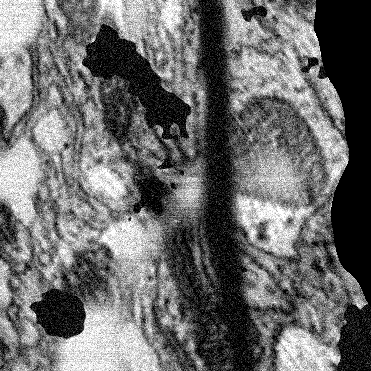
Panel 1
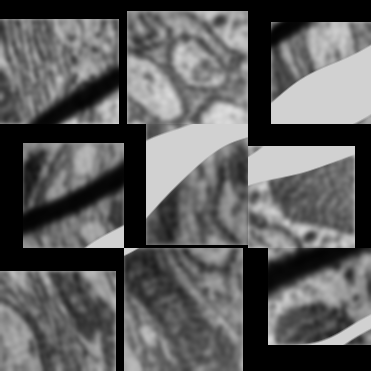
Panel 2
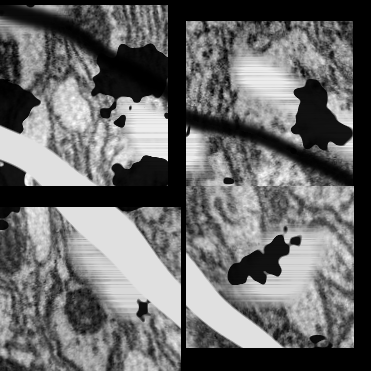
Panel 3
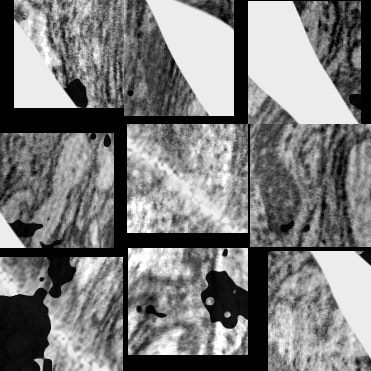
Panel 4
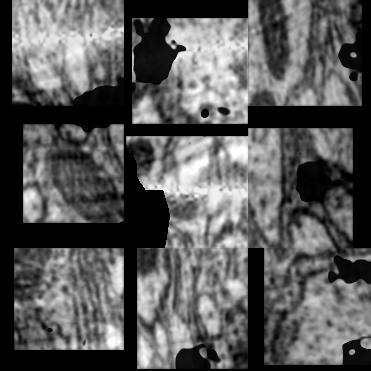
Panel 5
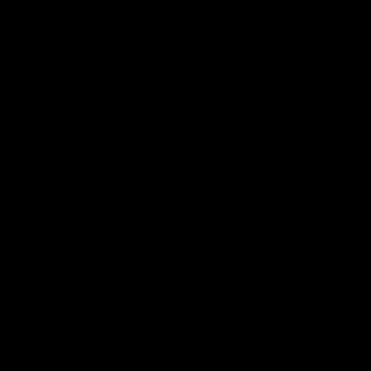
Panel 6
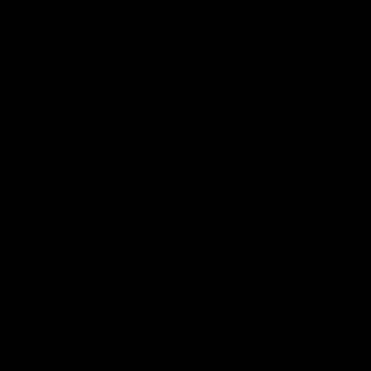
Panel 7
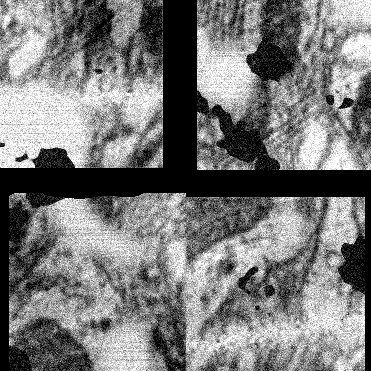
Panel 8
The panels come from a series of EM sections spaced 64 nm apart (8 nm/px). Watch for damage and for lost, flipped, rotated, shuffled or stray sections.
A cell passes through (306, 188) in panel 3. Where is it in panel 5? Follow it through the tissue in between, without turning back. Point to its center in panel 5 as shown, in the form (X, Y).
(368, 312)

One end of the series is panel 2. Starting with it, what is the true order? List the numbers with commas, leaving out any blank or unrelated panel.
2, 1, 8, 3, 5, 4

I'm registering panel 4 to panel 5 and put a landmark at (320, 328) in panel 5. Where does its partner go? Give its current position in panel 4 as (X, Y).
(337, 359)

